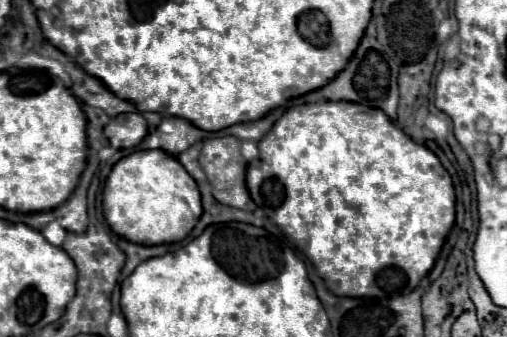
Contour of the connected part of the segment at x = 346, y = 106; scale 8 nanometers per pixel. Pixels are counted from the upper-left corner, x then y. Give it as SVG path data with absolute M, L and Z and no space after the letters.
M320 101L291 107L283 117L273 125L273 129L259 141L259 159L249 161L246 172L247 189L251 199L271 217L283 233L293 239L299 251L315 265L317 273L323 277L327 289L339 297L393 297L397 293L411 293L419 281L431 271L441 245L444 245L455 221L455 191L451 175L445 171L441 161L433 151L415 143L405 135L381 109L371 109L367 105L355 105L349 101Z

